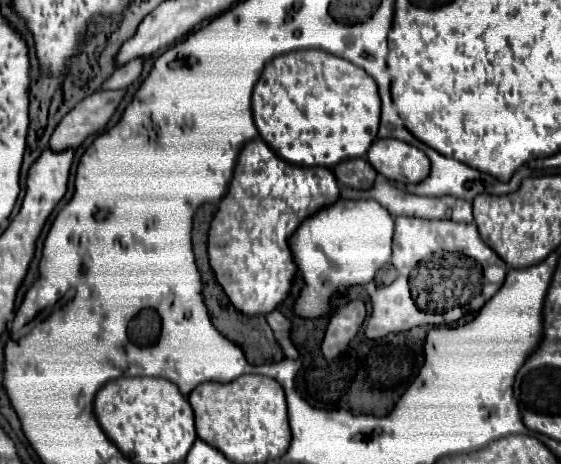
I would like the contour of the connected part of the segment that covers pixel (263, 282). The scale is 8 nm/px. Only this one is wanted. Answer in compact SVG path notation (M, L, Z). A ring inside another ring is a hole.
M254 138L244 144L228 192L220 200L208 230L210 266L216 274L218 284L224 288L230 302L238 310L246 314L258 314L258 312L266 314L272 312L286 298L292 284L292 276L296 272L296 264L292 260L292 252L288 244L292 232L300 226L304 218L312 216L322 206L332 204L334 200L338 200L338 196L340 196L340 188L332 170L322 166L306 168L306 166L290 164L278 158L262 138Z

